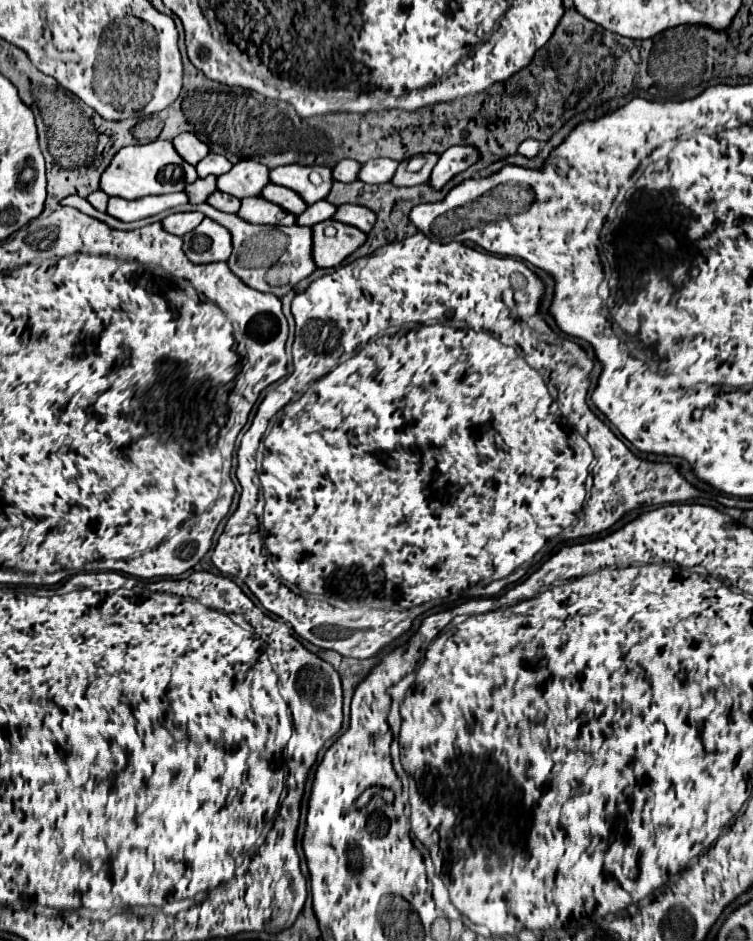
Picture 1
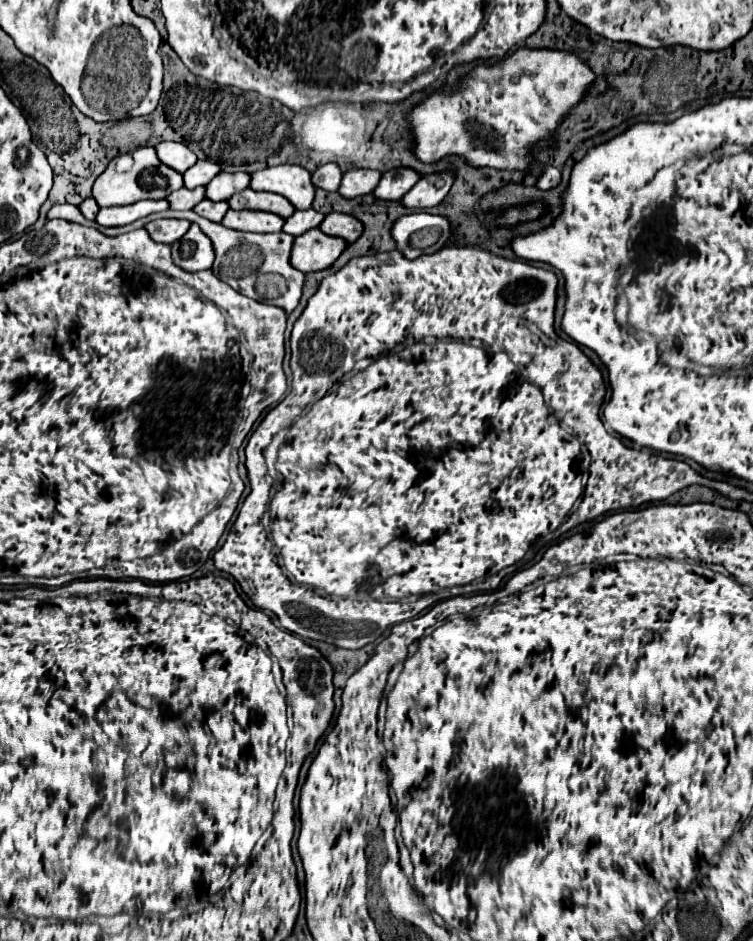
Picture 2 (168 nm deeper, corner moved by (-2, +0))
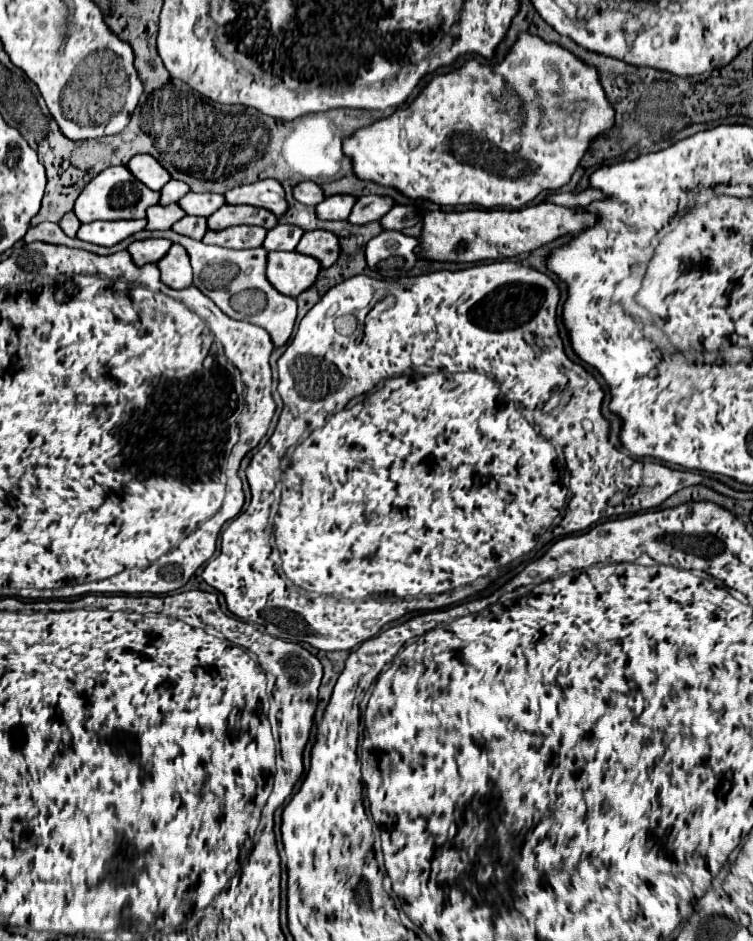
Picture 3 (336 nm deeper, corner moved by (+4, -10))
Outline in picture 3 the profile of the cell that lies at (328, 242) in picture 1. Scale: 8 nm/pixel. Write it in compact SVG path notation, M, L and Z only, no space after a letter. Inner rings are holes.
M272 251L266 257L266 279L270 279L270 285L282 295L298 297L316 281L318 271L320 263L316 259L298 255L296 251Z

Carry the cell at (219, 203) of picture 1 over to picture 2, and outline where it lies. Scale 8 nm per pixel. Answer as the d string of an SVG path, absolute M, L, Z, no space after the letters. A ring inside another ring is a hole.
M204 199L204 201L200 201L200 203L194 207L194 211L196 211L198 215L210 219L210 221L222 221L222 217L224 217L226 211L228 211L228 203L226 203L226 201L218 201L218 203L216 203L216 201Z

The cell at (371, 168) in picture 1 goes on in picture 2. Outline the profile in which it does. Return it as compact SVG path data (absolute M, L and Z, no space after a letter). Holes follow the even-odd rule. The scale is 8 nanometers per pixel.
M352 169L352 171L344 173L338 193L348 199L372 193L376 189L376 185L380 183L380 177L382 177L382 173L376 173L376 169Z

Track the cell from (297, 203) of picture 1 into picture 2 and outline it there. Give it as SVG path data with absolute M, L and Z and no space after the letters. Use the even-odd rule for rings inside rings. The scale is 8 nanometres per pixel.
M244 189L228 199L230 209L258 209L258 211L270 211L276 213L284 219L288 219L294 213L294 207L288 203L288 199L276 195L276 193L266 193L266 191L252 191Z

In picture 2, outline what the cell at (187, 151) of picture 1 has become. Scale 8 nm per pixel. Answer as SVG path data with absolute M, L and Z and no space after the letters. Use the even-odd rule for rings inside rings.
M176 141L158 143L156 153L158 153L158 159L162 163L166 163L172 169L176 169L178 173L184 173L186 169L190 169L198 161L196 155L184 143L176 143Z

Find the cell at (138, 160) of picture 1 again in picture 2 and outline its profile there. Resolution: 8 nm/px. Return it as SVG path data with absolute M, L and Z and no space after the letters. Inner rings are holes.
M140 147L136 151L130 151L134 165L126 173L116 173L114 165L108 165L108 169L96 179L92 197L98 201L100 207L112 207L112 205L130 205L142 199L164 199L172 191L184 187L182 173L174 173L174 169L168 169L168 165L160 163L156 157L154 147Z

